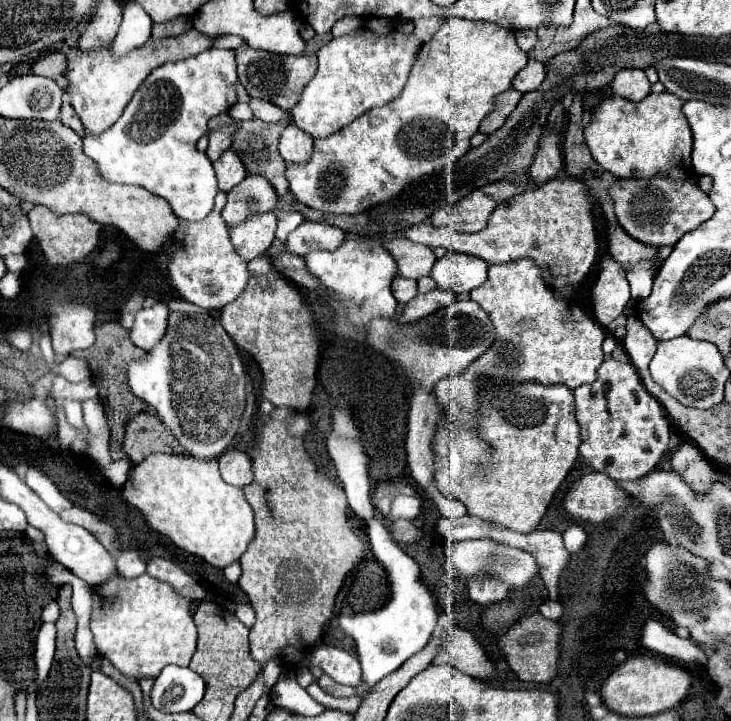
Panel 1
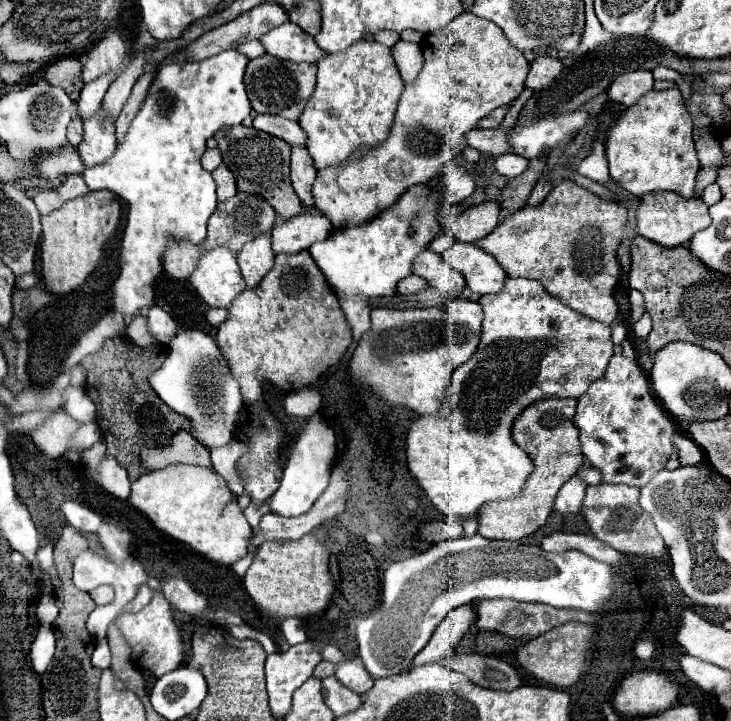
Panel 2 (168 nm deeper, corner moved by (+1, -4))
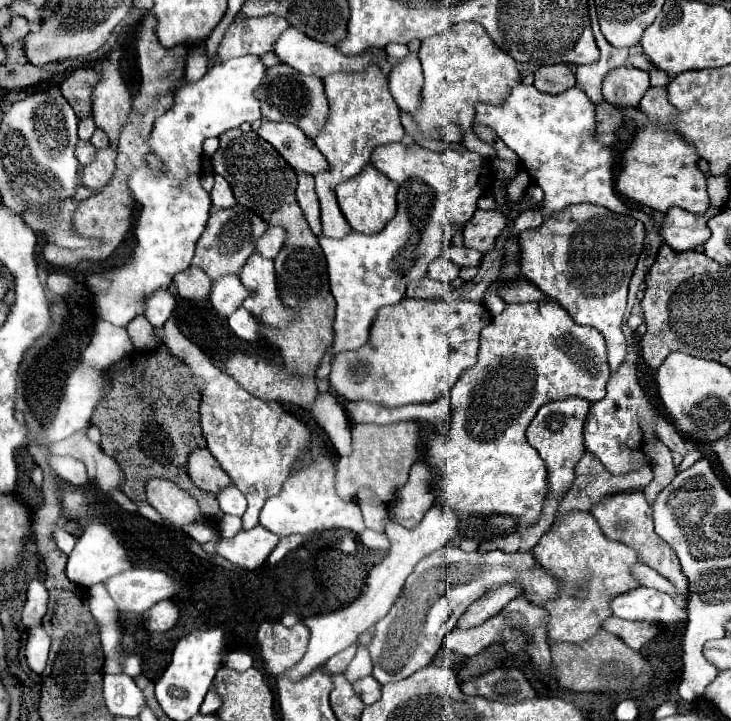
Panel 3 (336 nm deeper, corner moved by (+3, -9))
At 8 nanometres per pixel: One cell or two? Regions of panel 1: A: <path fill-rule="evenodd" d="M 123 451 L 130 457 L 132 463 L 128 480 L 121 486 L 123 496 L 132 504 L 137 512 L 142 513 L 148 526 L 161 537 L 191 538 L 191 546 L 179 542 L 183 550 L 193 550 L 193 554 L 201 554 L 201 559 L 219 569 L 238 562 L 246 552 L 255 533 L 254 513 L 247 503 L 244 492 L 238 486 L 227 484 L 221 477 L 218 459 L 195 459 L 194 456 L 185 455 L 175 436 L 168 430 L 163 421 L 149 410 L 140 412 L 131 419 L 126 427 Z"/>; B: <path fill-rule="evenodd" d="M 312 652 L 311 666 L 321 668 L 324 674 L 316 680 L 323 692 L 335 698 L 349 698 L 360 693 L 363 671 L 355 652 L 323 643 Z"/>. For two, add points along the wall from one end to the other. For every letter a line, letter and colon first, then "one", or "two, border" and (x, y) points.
A: two, border (184, 455), (157, 452), (132, 465)
B: two, border (324, 673), (339, 683), (358, 688)

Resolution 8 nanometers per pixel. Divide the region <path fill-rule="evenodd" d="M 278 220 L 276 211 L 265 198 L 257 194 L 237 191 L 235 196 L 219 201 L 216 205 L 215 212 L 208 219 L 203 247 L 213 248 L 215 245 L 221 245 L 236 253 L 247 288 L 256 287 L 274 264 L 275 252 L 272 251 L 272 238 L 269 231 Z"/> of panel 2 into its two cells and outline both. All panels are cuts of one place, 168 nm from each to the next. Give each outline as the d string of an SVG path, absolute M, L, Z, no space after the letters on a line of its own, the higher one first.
M237 191L232 198L219 201L207 224L207 235L203 241L203 247L213 248L221 245L238 253L242 245L260 234L269 233L279 218L265 198L257 194Z
M264 233L249 240L236 253L236 258L247 288L258 286L274 264L275 252L272 251L271 235Z

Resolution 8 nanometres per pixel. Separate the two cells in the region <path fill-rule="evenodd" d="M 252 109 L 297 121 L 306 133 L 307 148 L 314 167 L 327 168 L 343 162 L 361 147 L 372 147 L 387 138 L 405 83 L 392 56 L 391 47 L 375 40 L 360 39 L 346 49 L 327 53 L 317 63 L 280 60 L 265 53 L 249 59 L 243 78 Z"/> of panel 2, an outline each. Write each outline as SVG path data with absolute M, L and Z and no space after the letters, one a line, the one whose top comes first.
M363 38L346 49L327 53L320 58L317 62L317 80L313 94L306 101L297 120L302 131L306 133L305 148L312 156L314 167L323 169L328 165L339 164L357 148L376 146L387 138L404 87L404 79L396 67L391 47L381 42Z
M265 53L258 58L249 59L243 82L252 109L297 121L310 99L317 80L317 63L280 60Z

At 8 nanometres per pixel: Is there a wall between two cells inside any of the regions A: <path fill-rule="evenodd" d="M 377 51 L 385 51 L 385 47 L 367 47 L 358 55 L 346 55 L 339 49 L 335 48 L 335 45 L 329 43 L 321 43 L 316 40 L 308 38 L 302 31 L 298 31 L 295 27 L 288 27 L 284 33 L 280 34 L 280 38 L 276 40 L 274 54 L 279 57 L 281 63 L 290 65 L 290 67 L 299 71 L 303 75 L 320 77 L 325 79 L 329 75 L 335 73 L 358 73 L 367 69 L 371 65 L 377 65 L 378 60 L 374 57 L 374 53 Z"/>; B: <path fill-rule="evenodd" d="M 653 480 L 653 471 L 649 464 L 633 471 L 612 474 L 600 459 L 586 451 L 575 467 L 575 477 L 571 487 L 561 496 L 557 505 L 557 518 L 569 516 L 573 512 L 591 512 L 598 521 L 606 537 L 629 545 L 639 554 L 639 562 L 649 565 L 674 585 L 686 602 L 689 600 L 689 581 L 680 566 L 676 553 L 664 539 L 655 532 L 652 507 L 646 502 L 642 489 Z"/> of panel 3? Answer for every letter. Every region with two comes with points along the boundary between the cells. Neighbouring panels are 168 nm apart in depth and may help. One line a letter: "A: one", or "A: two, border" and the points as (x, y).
A: one
B: two, border (641, 490), (616, 492), (613, 495), (605, 496), (591, 511)

